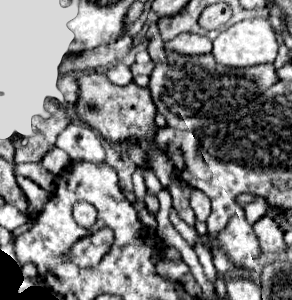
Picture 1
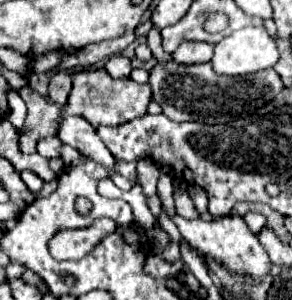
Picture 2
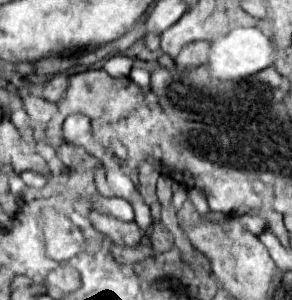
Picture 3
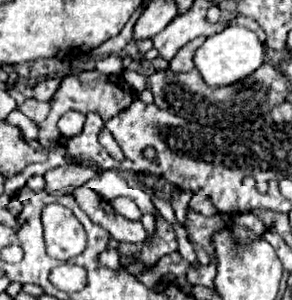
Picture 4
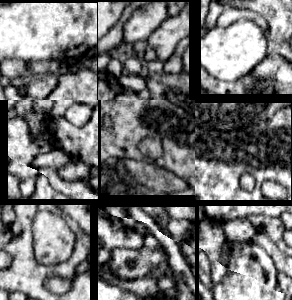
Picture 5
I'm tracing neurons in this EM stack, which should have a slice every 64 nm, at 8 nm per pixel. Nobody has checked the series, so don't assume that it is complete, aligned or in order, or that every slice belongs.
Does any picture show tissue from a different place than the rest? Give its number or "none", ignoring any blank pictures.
none

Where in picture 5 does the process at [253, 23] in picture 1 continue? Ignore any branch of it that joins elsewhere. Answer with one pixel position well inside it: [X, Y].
[230, 53]

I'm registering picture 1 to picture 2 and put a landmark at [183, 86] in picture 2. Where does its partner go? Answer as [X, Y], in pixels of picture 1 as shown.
[181, 80]

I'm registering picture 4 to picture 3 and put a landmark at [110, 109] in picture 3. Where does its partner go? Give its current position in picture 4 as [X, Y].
[104, 110]

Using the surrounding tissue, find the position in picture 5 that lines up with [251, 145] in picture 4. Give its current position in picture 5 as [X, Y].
[250, 145]

